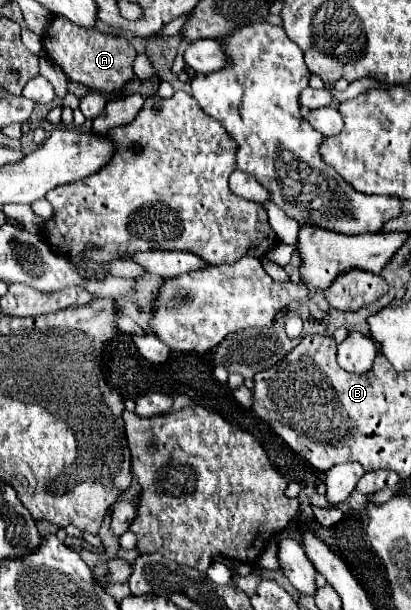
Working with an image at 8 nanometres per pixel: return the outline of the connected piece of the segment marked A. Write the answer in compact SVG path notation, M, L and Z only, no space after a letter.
M54 19L44 39L50 41L44 43L50 59L74 83L82 83L96 91L116 91L122 89L134 77L132 67L134 67L136 51L124 37L112 37L96 29L84 29L68 19Z

